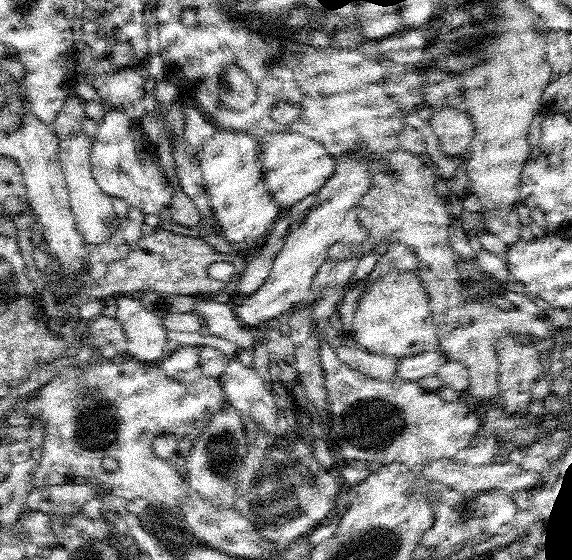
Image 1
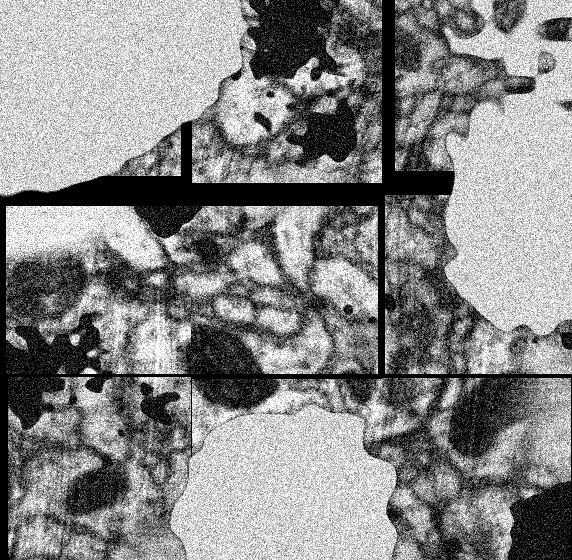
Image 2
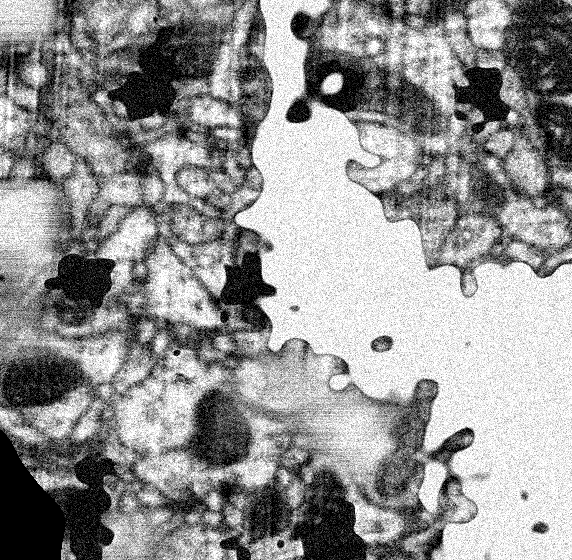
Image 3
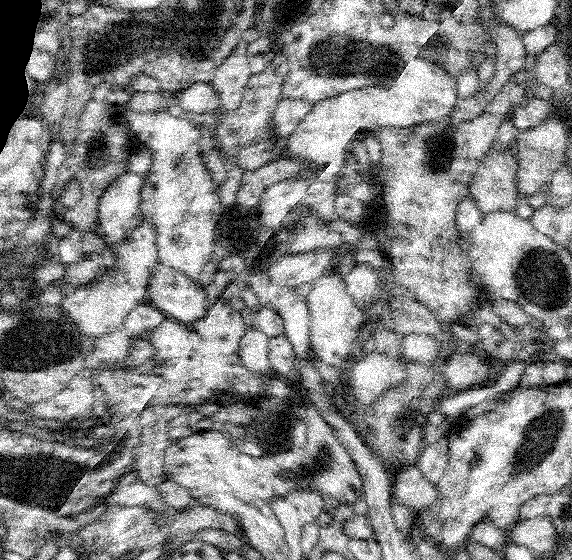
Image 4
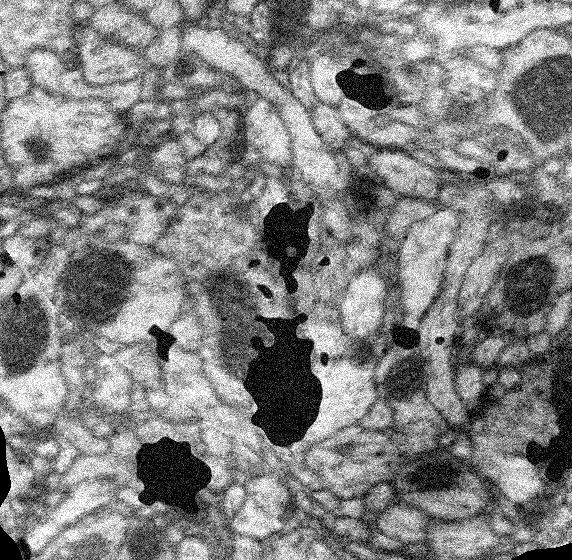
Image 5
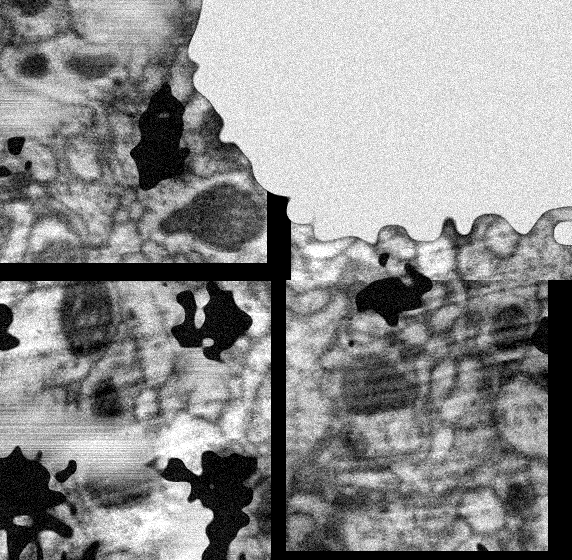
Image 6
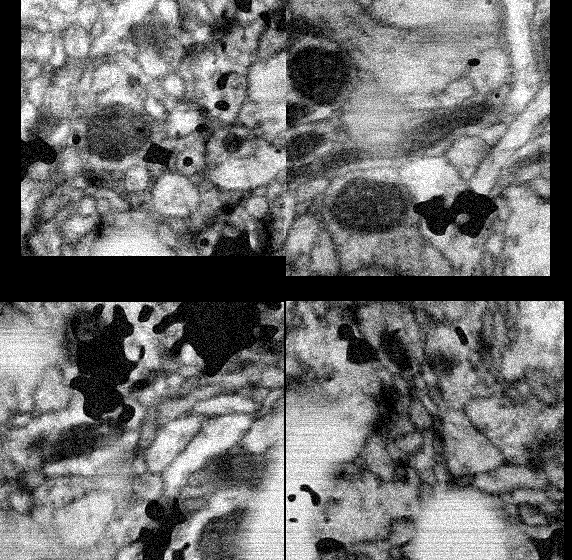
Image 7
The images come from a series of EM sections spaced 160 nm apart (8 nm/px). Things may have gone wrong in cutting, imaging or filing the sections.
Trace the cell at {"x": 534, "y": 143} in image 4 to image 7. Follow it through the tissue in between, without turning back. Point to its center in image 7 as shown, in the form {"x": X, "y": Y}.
{"x": 468, "y": 153}

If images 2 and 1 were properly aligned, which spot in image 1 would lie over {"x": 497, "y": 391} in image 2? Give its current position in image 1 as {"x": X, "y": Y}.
{"x": 381, "y": 539}

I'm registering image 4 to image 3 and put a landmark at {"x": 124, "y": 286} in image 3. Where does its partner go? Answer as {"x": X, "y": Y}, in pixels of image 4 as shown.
{"x": 97, "y": 264}

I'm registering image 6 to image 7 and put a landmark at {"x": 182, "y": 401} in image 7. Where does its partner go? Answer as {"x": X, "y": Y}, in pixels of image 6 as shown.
{"x": 177, "y": 38}

